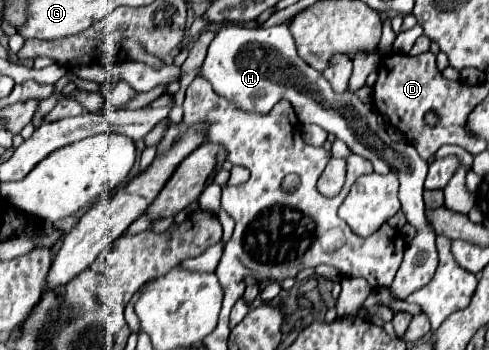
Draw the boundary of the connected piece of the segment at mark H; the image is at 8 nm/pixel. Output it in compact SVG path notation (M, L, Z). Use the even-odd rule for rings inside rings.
M221 26L217 30L215 40L209 46L207 58L201 68L201 76L213 84L217 94L235 102L243 110L255 110L265 114L279 100L287 100L295 108L295 114L301 124L317 124L323 130L335 134L349 146L353 154L367 158L375 166L377 174L397 174L401 208L407 216L407 222L413 224L419 232L405 250L403 264L397 270L397 276L389 286L389 292L395 300L405 300L411 292L423 288L433 278L439 258L435 248L435 234L427 224L423 204L423 182L429 164L417 154L417 150L413 150L411 144L393 142L389 138L387 130L377 122L377 110L373 104L363 104L355 92L333 92L331 84L323 78L323 74L313 70L299 58L289 26Z

